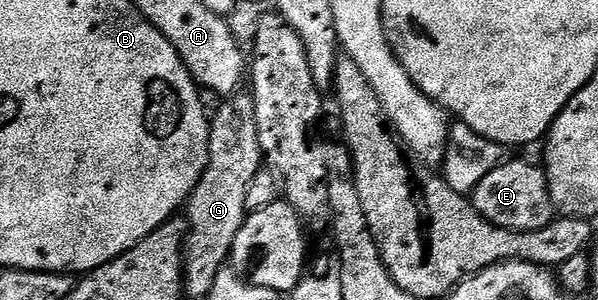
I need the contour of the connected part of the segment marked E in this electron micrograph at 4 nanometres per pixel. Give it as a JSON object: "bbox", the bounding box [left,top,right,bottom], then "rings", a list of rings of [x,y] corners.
{"bbox":[469,158,557,232],"rings":[[[507,158],[504,159],[502,164],[491,170],[477,184],[469,197],[471,204],[477,210],[477,214],[481,214],[481,218],[493,222],[493,226],[501,226],[518,232],[532,232],[549,226],[549,222],[556,219],[557,216],[555,203],[549,192],[546,171],[538,163],[536,164],[530,164],[527,160],[511,160],[511,158]]]}

